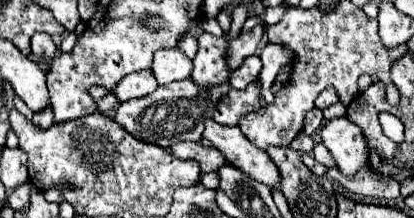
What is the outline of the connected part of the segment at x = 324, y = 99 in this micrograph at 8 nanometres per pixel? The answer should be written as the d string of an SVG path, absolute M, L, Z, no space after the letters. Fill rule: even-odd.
M324 89L324 91L316 97L314 107L316 107L316 109L326 109L326 107L330 107L330 105L334 105L334 103L338 103L336 91L334 91L334 89Z

